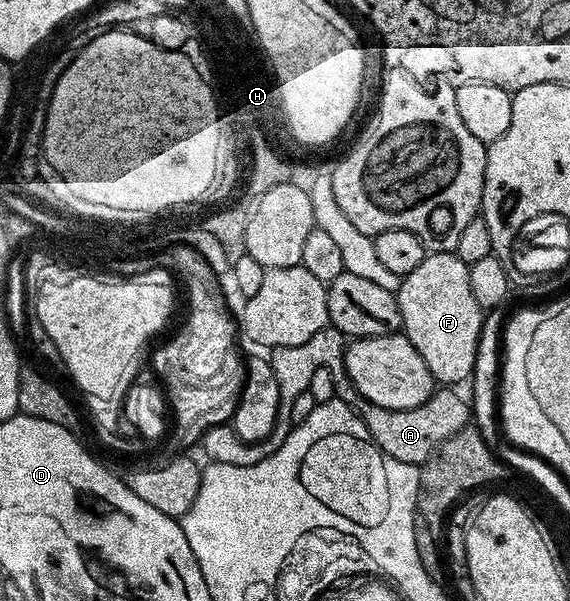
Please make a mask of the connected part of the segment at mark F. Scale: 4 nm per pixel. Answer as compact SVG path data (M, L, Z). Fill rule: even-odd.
M430 252L399 282L402 283L396 286L396 297L402 317L401 333L424 356L424 364L428 364L435 383L465 383L473 372L484 317L472 294L469 265L454 252Z

